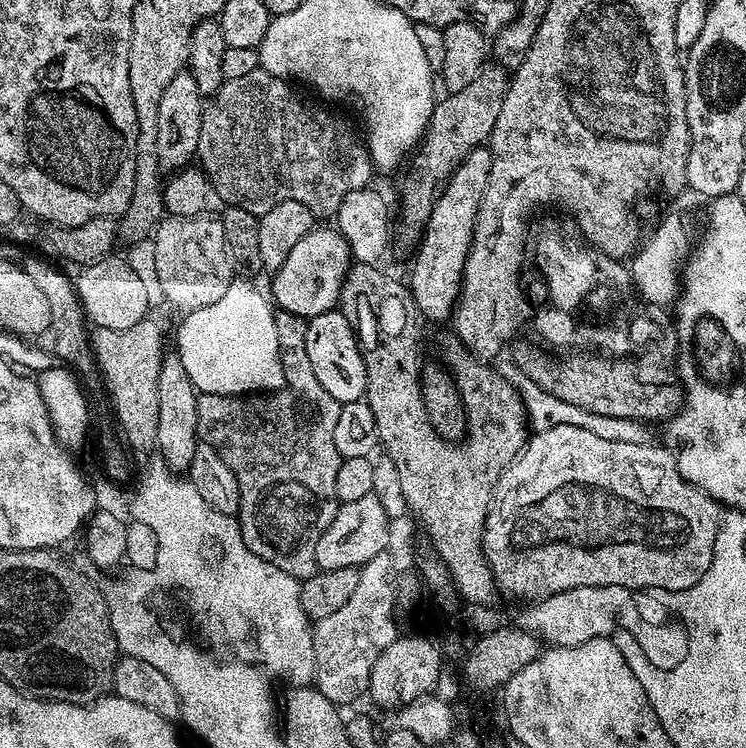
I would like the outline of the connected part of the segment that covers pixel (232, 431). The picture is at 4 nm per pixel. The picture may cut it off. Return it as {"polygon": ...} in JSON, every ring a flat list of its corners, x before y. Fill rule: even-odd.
{"polygon":[[281,311,276,317,276,325,278,326,280,357,284,363,287,387,294,388,292,390,295,395,302,401,302,407,296,412,290,412,290,408,288,408,286,412,280,412,280,414,301,416,303,412,306,412,304,424,294,424,292,418,290,420,284,418,282,420,284,430,266,434,266,442,264,442,264,438,260,440,260,434,250,434,250,436,246,434,244,436,244,434,238,434,238,428,242,424,240,410,246,408,246,416,254,416,254,410,260,410,260,416,266,416,266,395,252,394,247,398,241,398,240,396,219,396,219,394,202,392,197,398,197,430,199,439,203,443,209,444,218,454,218,458,222,458,222,462,226,462,226,466,230,466,230,470,234,470,234,478,238,478,238,490,240,491,238,519,246,546,250,546,250,550,254,554,258,554,258,558,278,566,278,570,286,570,286,574,290,574,295,580,303,582,318,570,314,549,318,547,318,538,322,538,326,526,330,526,338,507,336,491,334,490,334,481,338,479,338,474,334,474,334,470,338,470,341,459,338,454,338,446,334,446,334,434,330,434,330,430,334,430,334,425,338,422,341,404,334,398,330,398,330,394,326,394,326,390,322,390,318,378,314,378,314,369,310,367,310,358,306,358,308,325,305,317,291,316,289,312],[318,434,320,434,320,444,324,444,324,448,316,448,316,444,314,444,314,442,318,442,316,440],[300,484,308,486,314,494,300,494],[282,496,284,498,294,496,294,498,304,498,304,500,296,500,296,502,294,500,290,500,290,502,288,500,286,502,272,500,272,498,282,498]]}

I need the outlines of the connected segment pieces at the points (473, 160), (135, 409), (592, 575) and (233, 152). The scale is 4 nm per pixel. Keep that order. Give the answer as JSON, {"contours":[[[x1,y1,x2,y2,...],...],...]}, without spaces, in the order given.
{"contours":[[[481,146,474,149,462,163,452,171,452,177,434,202,430,218,426,222,415,249,416,261,412,264,410,291,420,315,425,321,447,321,456,309,460,298,460,287,464,277,466,258,470,254,474,222,478,218,478,206,482,202,482,190,490,179,492,149]],[[146,318,127,330,96,328,91,333,90,343,99,375,101,377,104,375,104,384,112,395,112,408,116,411,116,420,120,423,121,430,124,431,123,439,127,447,132,450,137,448,140,452,153,451,157,447,156,439,158,438,158,376,166,353,164,336,160,333,159,326,152,321,152,318]],[[556,426,553,429,533,431,524,449,516,455,514,462,496,483,495,500,488,510,488,521,484,527,484,557,496,579,496,587,501,593,513,596,516,600,535,602,562,590,574,590,574,586,622,586,633,590,661,588,662,590,686,590,710,570,714,554,714,538,718,538,718,526,722,515,721,505,712,496,707,496,696,488,682,474,676,465,676,457,671,451,659,448,656,442,634,445,631,442,614,442,582,430,577,426]],[[262,67,250,70,250,74,242,78,225,80,204,110,196,151,198,164,210,182,214,182,214,190,218,190,225,205,250,210,250,214,257,218,274,210,278,202,287,200,302,202,313,217,332,218,350,190,367,188,373,183,372,155,368,152,367,143,348,129,346,121,327,112,323,103,307,100,292,88,295,87,289,81,270,75]]]}

